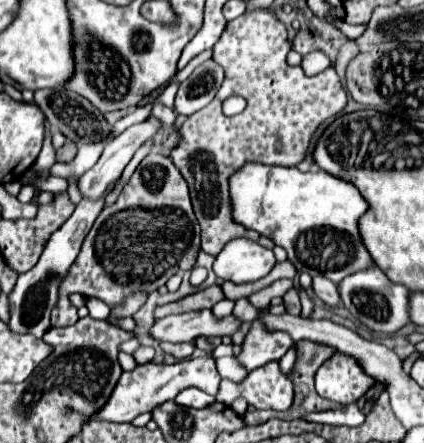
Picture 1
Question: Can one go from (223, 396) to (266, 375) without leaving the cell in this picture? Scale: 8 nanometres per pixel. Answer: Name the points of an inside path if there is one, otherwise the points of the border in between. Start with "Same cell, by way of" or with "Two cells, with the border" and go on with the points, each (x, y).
Same cell, by way of (244, 385)

